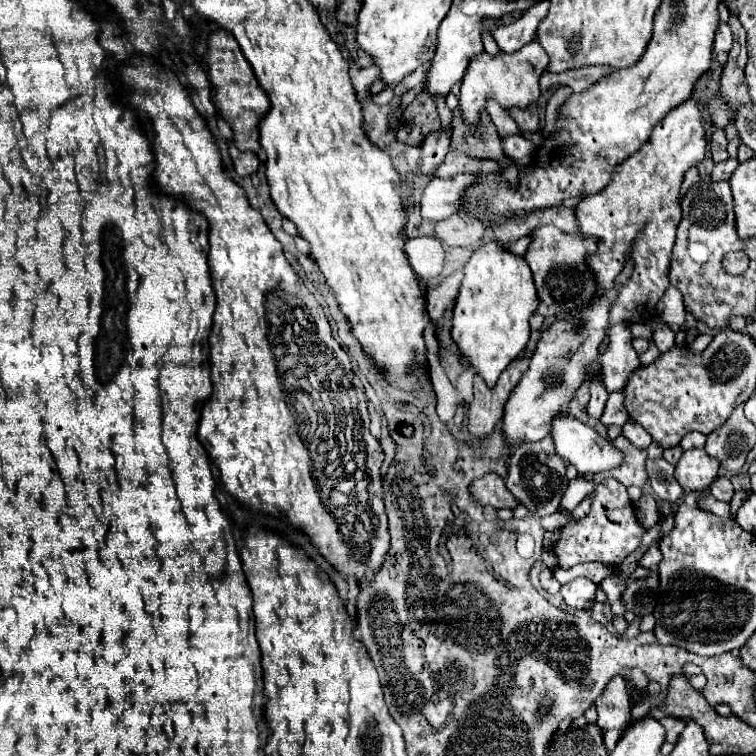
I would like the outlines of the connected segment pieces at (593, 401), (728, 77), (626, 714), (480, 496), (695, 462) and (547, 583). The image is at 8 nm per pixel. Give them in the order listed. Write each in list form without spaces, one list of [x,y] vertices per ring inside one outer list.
[[[593,379],[589,387],[591,387],[591,399],[589,399],[589,405],[587,405],[587,413],[589,413],[589,417],[593,417],[593,419],[599,421],[599,417],[605,411],[607,391],[603,389],[603,383],[599,379]]]
[[[729,15],[729,27],[733,31],[733,47],[729,51],[727,65],[723,67],[721,75],[721,91],[731,103],[747,103],[747,85],[743,79],[743,67],[747,63],[747,49],[745,49],[745,29],[741,27],[737,15]]]
[[[619,675],[613,677],[605,687],[605,691],[597,697],[595,707],[599,713],[597,725],[601,727],[603,733],[613,729],[623,733],[623,729],[627,727],[627,721],[631,719],[631,703],[629,703],[625,679],[621,679]]]
[[[489,473],[485,477],[479,477],[475,479],[471,485],[469,485],[475,501],[483,507],[493,507],[493,509],[503,509],[503,507],[517,507],[517,499],[509,493],[509,489],[505,487],[505,481],[503,477],[495,475],[495,473]]]
[[[705,449],[685,451],[675,467],[675,479],[685,491],[703,491],[707,489],[719,475],[721,463],[709,457]]]
[[[547,569],[541,573],[541,585],[543,585],[543,589],[547,589],[547,593],[557,593],[561,587],[559,581],[553,577],[553,573]]]

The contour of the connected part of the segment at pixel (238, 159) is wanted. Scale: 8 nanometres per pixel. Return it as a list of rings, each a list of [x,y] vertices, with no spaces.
[[[231,145],[229,151],[231,151],[231,159],[233,159],[233,165],[235,165],[235,171],[239,177],[253,175],[257,171],[259,157],[255,153],[241,153],[235,145]]]

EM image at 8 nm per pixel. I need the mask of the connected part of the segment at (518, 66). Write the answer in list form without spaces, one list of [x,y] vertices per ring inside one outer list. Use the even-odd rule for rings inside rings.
[[[533,41],[525,47],[521,47],[519,51],[507,55],[507,53],[499,53],[495,57],[483,53],[479,57],[475,57],[467,71],[465,77],[461,81],[461,93],[459,93],[459,111],[463,117],[463,123],[471,129],[481,127],[481,115],[487,113],[487,99],[497,101],[505,111],[519,107],[525,109],[529,103],[535,103],[541,95],[539,91],[539,77],[545,71],[549,63],[549,57],[545,55],[543,47]]]

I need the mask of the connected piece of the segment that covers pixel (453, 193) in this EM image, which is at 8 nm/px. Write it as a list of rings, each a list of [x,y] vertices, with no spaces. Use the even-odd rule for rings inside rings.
[[[455,175],[455,179],[431,179],[421,195],[421,217],[429,221],[443,221],[457,213],[461,193],[473,181],[475,175]]]

